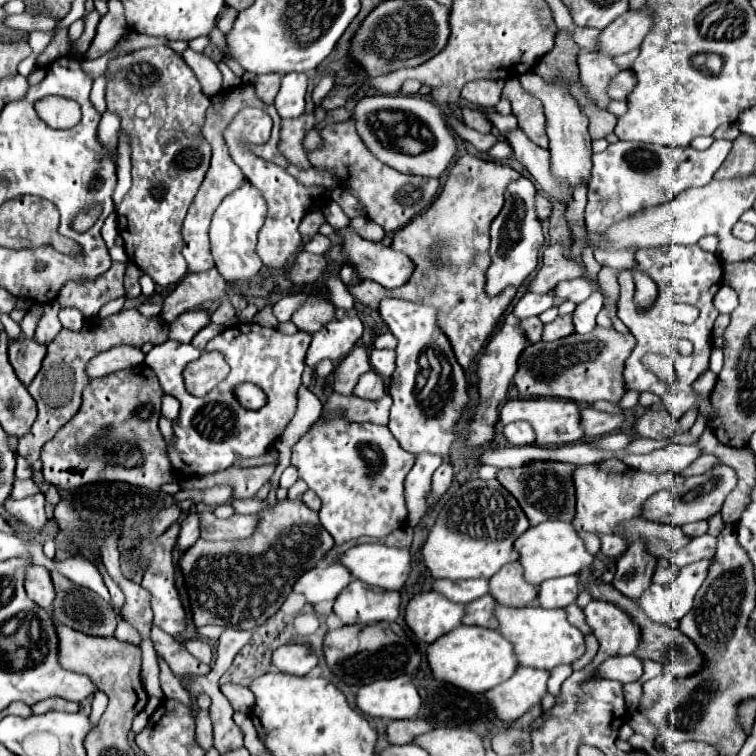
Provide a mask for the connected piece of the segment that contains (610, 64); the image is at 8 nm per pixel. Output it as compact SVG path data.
M584 50L578 60L578 65L580 80L586 86L586 90L590 90L588 92L590 98L594 102L598 102L600 108L606 108L606 104L610 102L610 98L606 94L608 82L620 71L613 58Z

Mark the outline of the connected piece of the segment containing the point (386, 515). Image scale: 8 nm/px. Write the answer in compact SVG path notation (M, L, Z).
M318 420L292 448L292 466L298 468L300 480L308 484L310 490L318 494L322 500L320 508L320 524L332 534L336 546L344 544L346 540L368 536L368 538L384 538L392 530L404 526L406 520L406 506L402 494L402 482L414 466L414 456L402 450L398 440L392 438L388 426L382 424L348 424L348 422L328 422Z

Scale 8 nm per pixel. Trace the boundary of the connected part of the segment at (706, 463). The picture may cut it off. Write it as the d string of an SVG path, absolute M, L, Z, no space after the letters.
M702 454L702 456L698 456L686 470L682 470L680 476L688 478L688 476L694 476L694 474L702 474L702 472L706 472L716 460L718 460L718 458L712 456L712 454Z

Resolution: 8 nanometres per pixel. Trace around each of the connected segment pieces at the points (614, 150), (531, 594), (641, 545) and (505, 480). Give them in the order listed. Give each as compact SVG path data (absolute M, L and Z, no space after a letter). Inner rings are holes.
M624 140L610 144L604 152L592 156L594 168L588 182L586 228L594 234L604 234L610 226L622 222L622 218L634 216L638 210L670 202L682 190L708 184L718 166L726 160L730 146L730 140L716 140L708 150L700 152L694 148L670 148Z
M510 562L490 578L490 594L502 606L520 608L520 606L536 604L538 586L526 582L520 562Z
M638 538L616 562L612 586L624 596L636 600L650 584L658 558L646 550L646 540Z
M536 460L520 468L500 468L496 480L518 500L518 504L526 512L532 526L538 526L540 522L546 522L546 520L572 522L574 504L576 504L574 470L576 470L574 464Z

